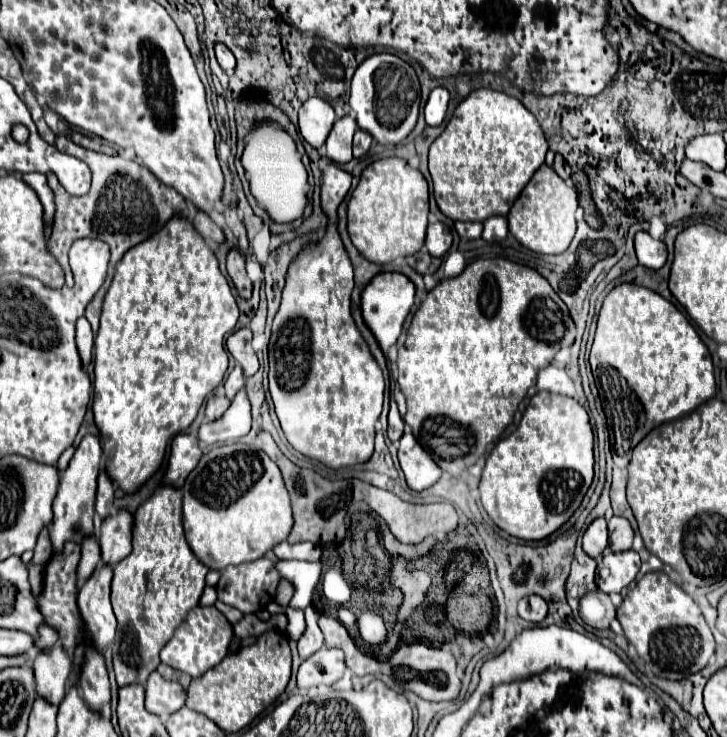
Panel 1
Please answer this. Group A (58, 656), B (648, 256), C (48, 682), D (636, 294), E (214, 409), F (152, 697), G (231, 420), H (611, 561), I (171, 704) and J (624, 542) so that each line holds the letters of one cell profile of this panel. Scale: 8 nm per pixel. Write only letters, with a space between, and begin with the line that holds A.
A C
B
D
E
F I
G
H
J

